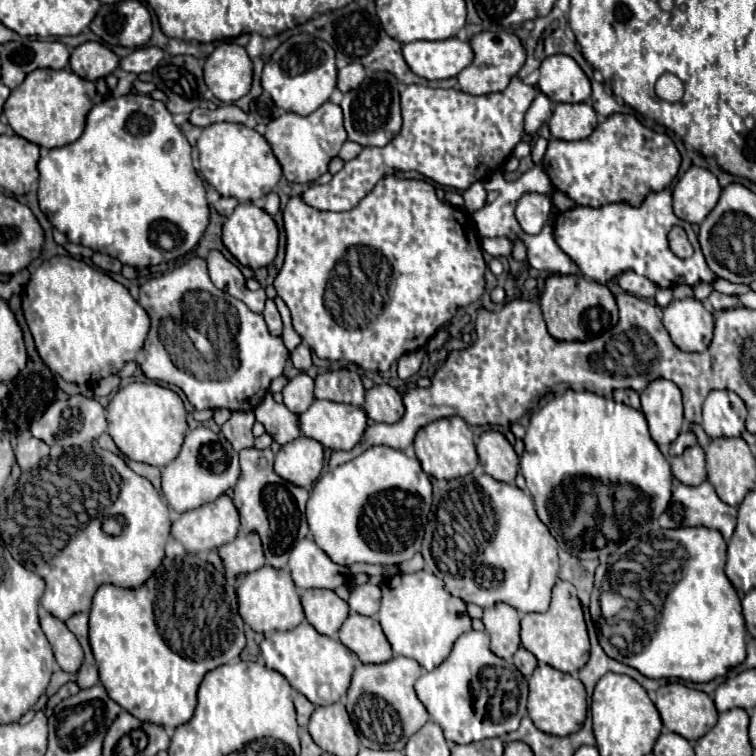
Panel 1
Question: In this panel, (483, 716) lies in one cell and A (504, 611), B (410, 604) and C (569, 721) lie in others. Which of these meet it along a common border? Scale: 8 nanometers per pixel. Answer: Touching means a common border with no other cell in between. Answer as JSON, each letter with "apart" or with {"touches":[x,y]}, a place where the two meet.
{"A":{"touches":[493,652]},"B":{"touches":[449,653]},"C":{"touches":[528,688]}}

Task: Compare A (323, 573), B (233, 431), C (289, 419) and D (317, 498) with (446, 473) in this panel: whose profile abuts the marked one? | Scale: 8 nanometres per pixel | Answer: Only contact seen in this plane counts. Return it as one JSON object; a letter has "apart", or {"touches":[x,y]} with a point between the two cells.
{"A":"apart","B":"apart","C":"apart","D":{"touches":[421,467]}}

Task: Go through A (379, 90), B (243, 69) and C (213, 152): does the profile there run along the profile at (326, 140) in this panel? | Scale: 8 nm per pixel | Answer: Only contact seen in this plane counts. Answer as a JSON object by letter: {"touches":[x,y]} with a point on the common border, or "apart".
{"A":{"touches":[342,121]},"B":"apart","C":{"touches":[274,155]}}

